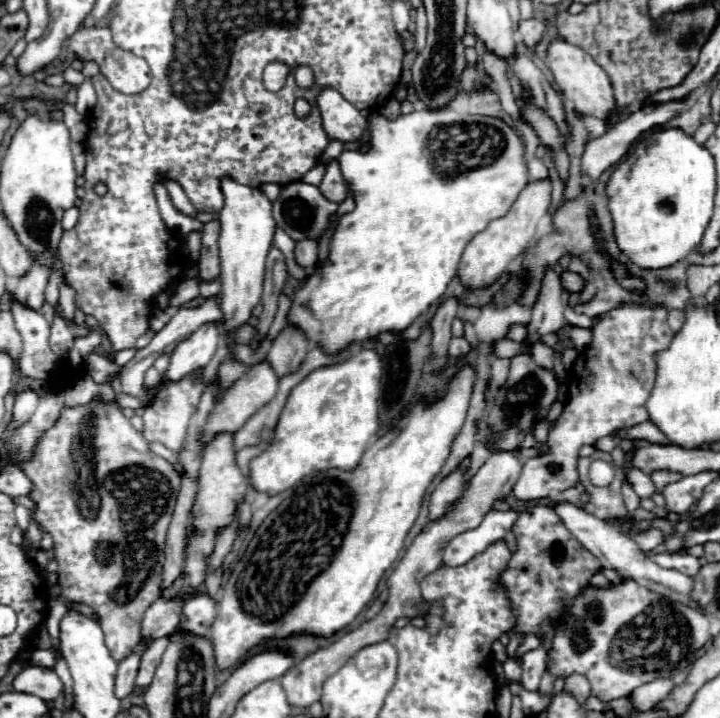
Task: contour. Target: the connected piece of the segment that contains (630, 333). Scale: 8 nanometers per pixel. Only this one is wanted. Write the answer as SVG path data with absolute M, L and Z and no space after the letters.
M619 304L599 316L591 328L591 344L579 352L567 372L569 396L557 426L549 432L549 454L523 462L519 480L513 486L513 496L521 502L547 498L553 492L563 492L577 484L577 458L583 444L595 444L617 428L631 428L649 420L645 408L655 382L653 354L665 350L673 340L673 330L667 326L667 308L651 304Z

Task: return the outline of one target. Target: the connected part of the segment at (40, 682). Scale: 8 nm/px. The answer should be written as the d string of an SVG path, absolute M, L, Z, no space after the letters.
M29 666L25 668L13 682L17 692L27 692L33 696L43 698L45 702L53 702L63 694L63 682L51 668Z

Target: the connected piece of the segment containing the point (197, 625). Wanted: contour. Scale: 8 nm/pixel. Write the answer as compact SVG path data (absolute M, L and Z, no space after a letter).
M209 596L193 598L185 602L177 630L189 636L207 636L215 616L217 616L217 604Z

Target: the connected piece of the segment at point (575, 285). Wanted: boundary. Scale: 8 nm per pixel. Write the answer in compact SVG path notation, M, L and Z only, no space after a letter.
M565 272L561 276L561 284L569 290L569 292L577 292L583 288L583 278L579 274L573 274L573 272Z

